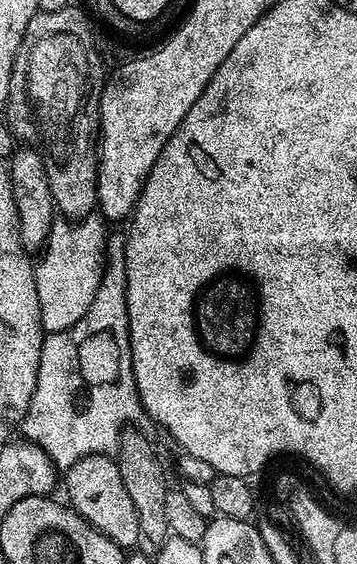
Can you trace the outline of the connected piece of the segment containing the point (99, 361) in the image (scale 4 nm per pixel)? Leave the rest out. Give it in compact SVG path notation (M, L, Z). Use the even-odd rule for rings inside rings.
M123 232L107 234L104 274L94 303L74 327L49 333L42 343L38 379L22 430L23 436L46 451L60 471L67 471L86 455L111 454L126 421L142 413L128 338L125 240Z

